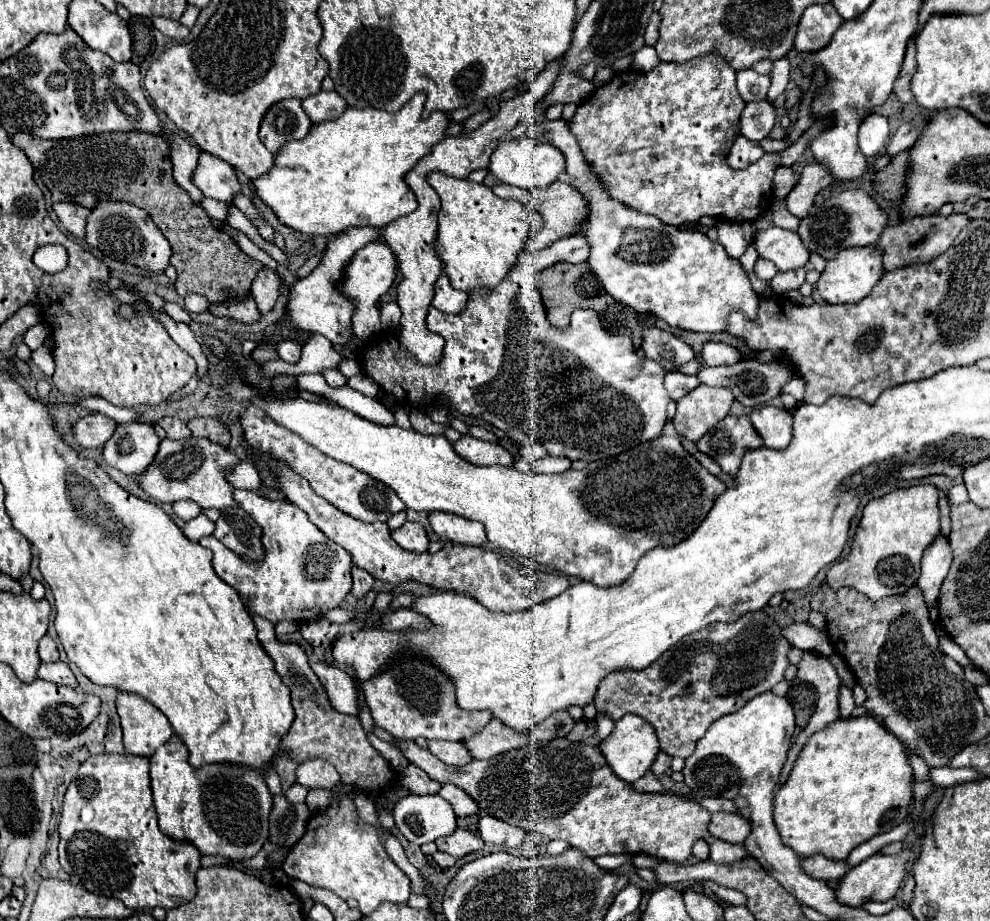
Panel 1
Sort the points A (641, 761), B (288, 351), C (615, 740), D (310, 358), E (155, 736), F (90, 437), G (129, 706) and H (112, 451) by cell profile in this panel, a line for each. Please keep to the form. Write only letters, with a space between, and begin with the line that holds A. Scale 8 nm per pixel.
A C
B
D
E G
F
H

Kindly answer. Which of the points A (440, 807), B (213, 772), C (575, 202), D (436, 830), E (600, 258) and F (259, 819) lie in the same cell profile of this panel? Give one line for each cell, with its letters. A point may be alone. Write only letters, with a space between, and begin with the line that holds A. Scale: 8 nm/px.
A D
B F
C
E

